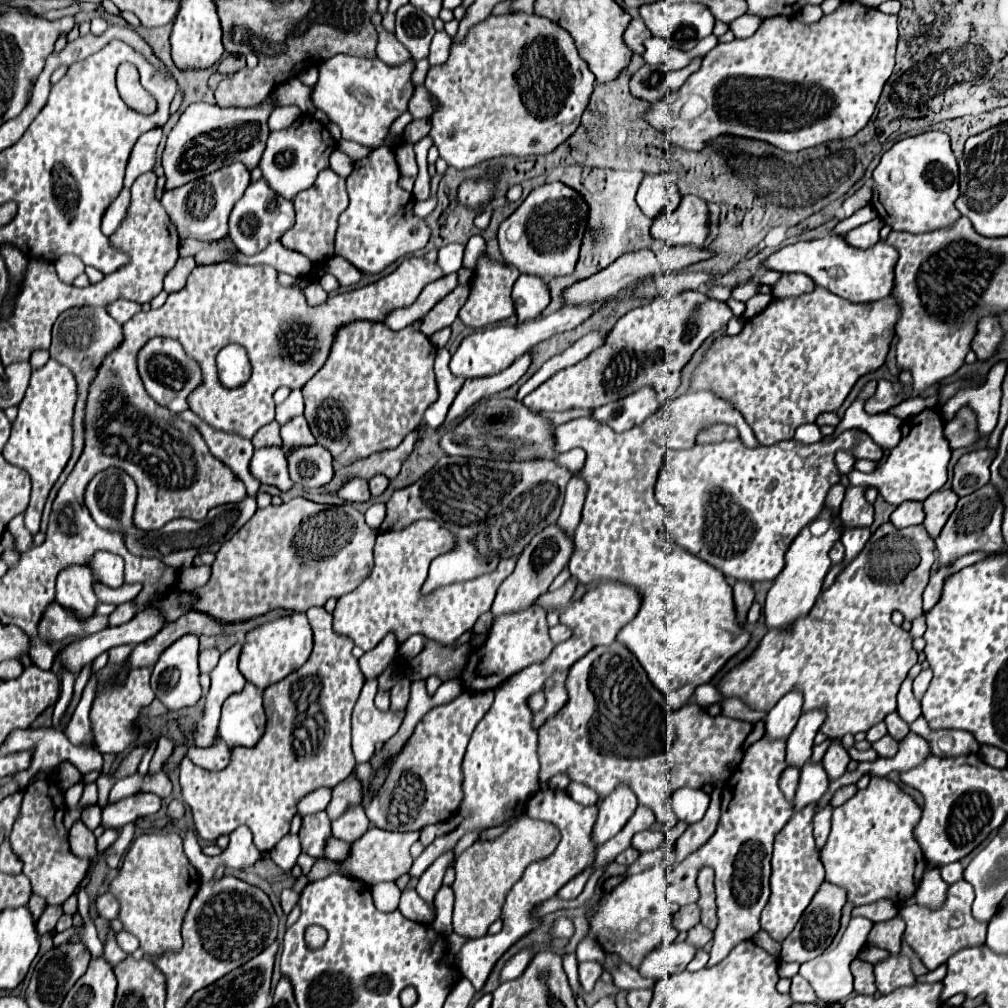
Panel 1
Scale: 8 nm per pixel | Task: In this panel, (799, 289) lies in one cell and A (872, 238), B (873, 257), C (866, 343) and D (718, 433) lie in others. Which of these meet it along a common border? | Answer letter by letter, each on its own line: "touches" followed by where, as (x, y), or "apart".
A: apart
B: touches (802, 273)
C: touches (799, 295)
D: apart

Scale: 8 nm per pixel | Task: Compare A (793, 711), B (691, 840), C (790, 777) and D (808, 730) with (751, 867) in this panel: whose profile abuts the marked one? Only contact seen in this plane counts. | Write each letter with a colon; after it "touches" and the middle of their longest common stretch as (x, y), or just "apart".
A: touches (773, 740)
B: touches (714, 830)
C: touches (780, 788)
D: touches (785, 753)

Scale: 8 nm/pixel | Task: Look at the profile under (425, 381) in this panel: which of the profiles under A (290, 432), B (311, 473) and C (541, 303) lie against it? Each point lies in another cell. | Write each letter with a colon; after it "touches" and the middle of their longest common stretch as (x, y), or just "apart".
A: touches (309, 428)
B: touches (328, 451)
C: apart

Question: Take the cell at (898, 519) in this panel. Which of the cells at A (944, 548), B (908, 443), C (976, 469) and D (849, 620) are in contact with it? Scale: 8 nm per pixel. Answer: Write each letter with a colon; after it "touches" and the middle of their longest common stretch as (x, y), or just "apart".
A: apart
B: touches (910, 499)
C: apart
D: touches (903, 527)

